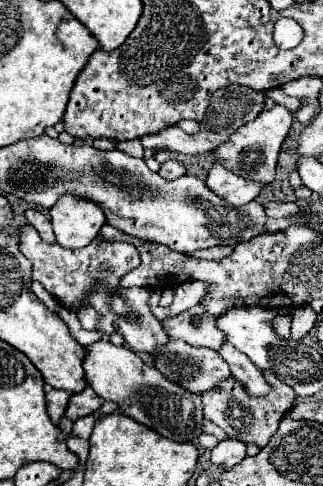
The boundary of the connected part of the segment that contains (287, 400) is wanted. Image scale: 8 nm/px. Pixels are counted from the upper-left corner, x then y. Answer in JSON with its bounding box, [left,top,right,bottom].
[200,371,296,449]

